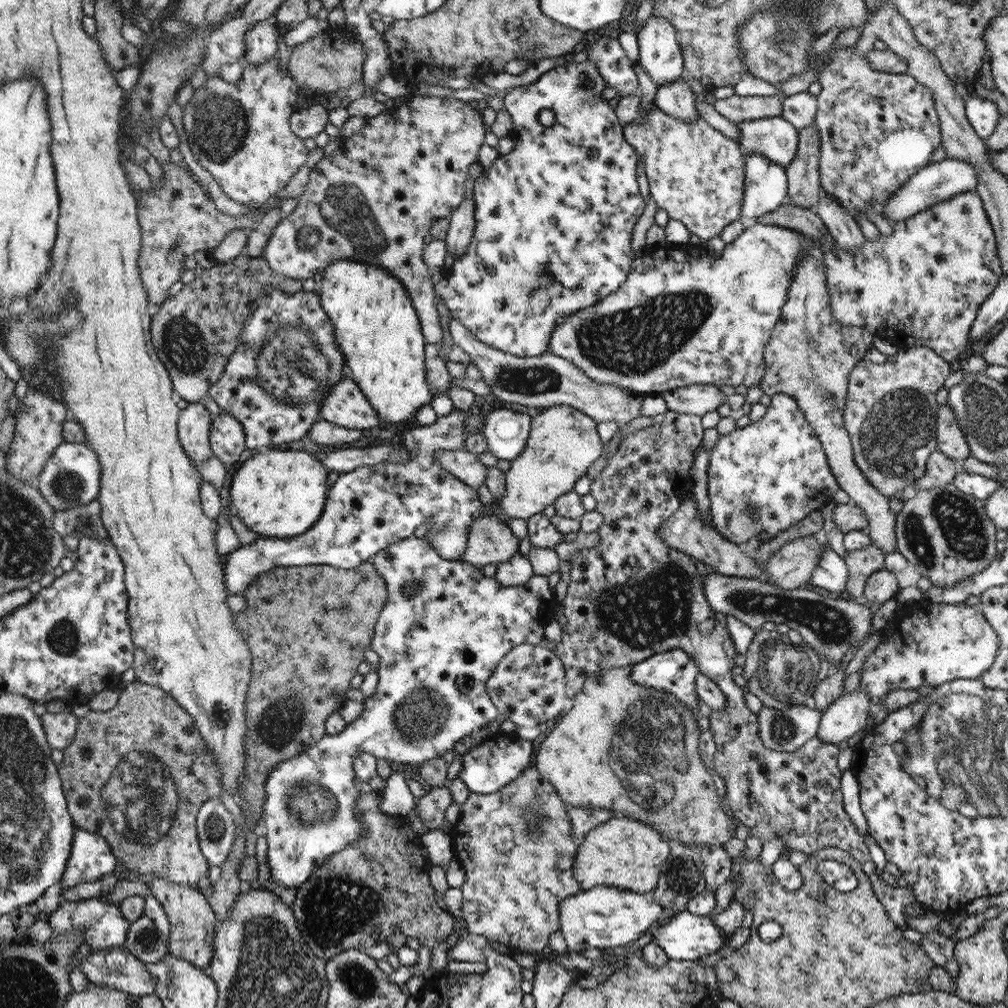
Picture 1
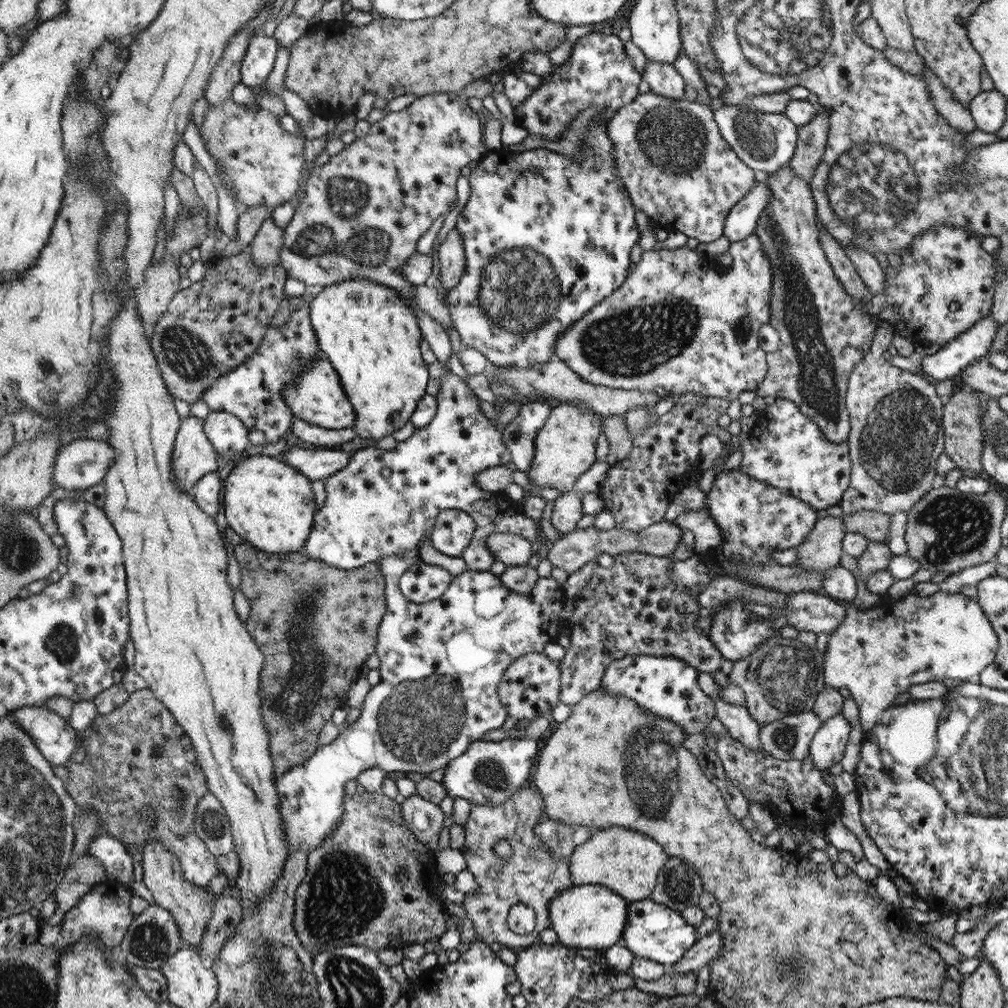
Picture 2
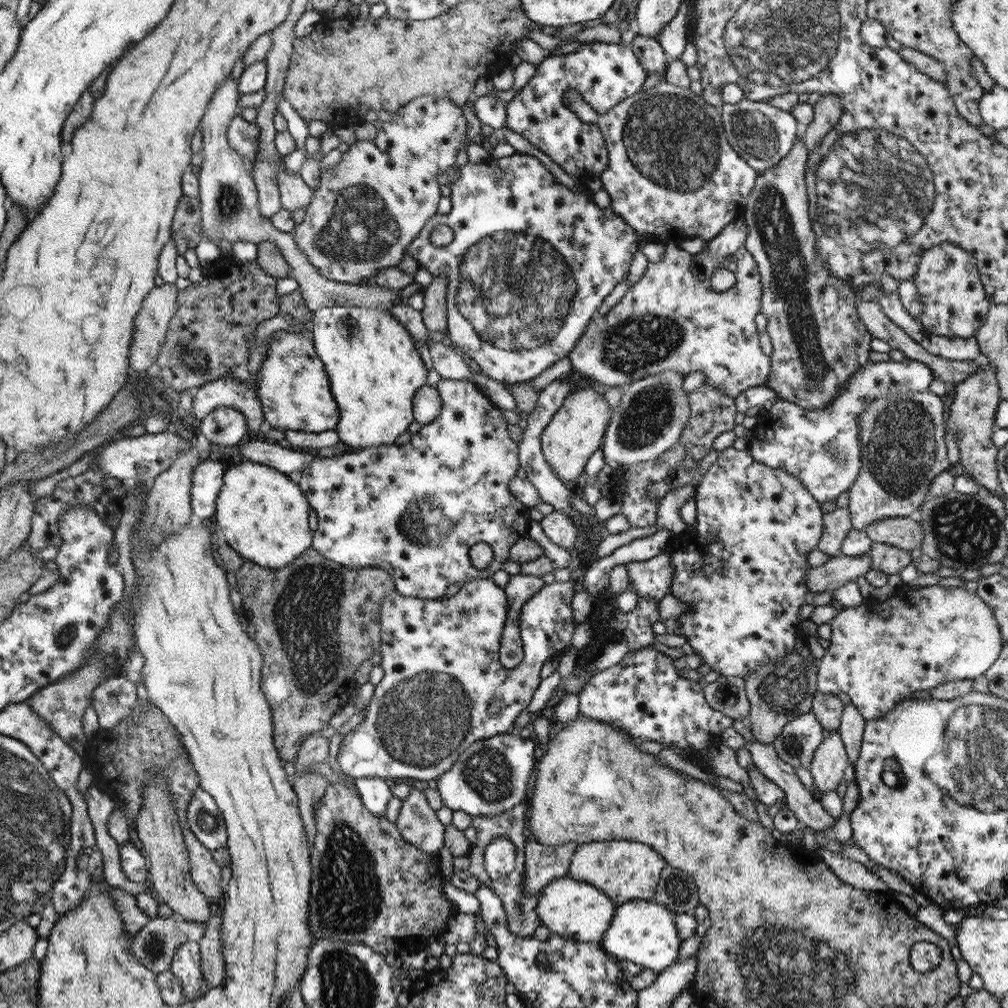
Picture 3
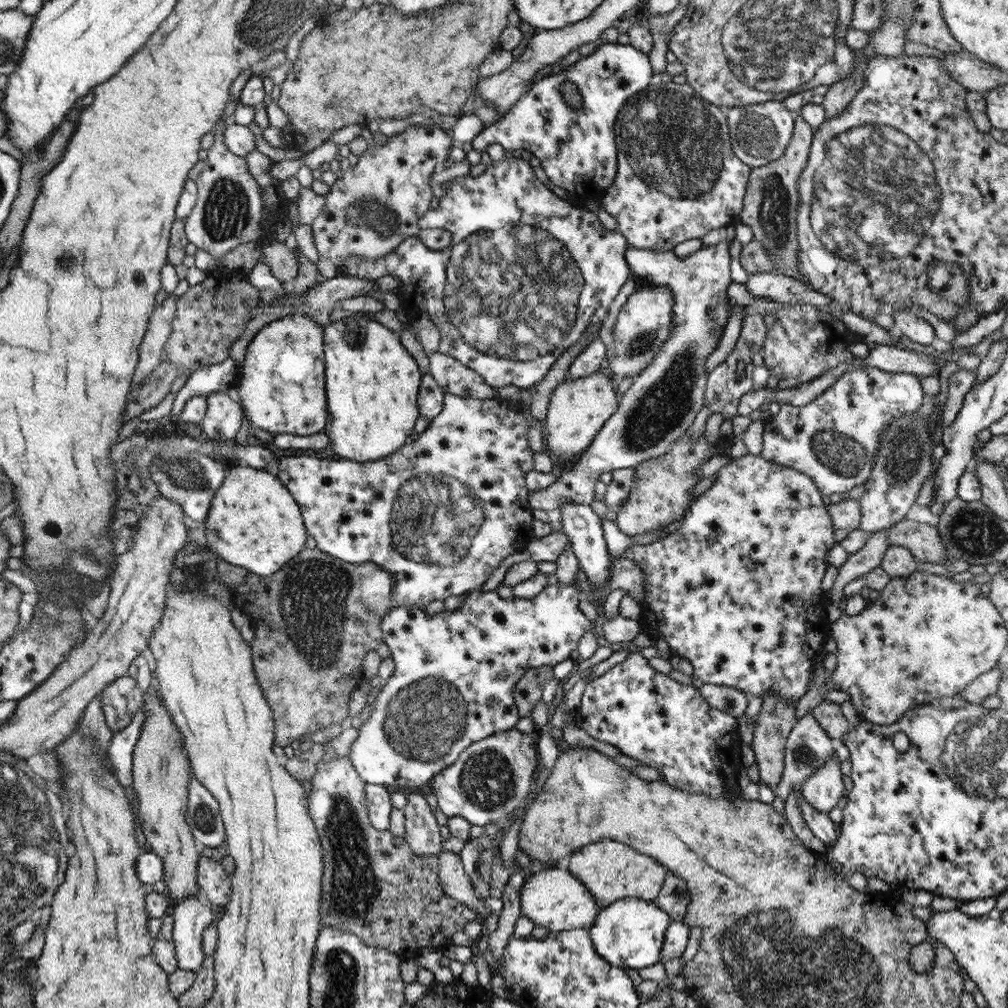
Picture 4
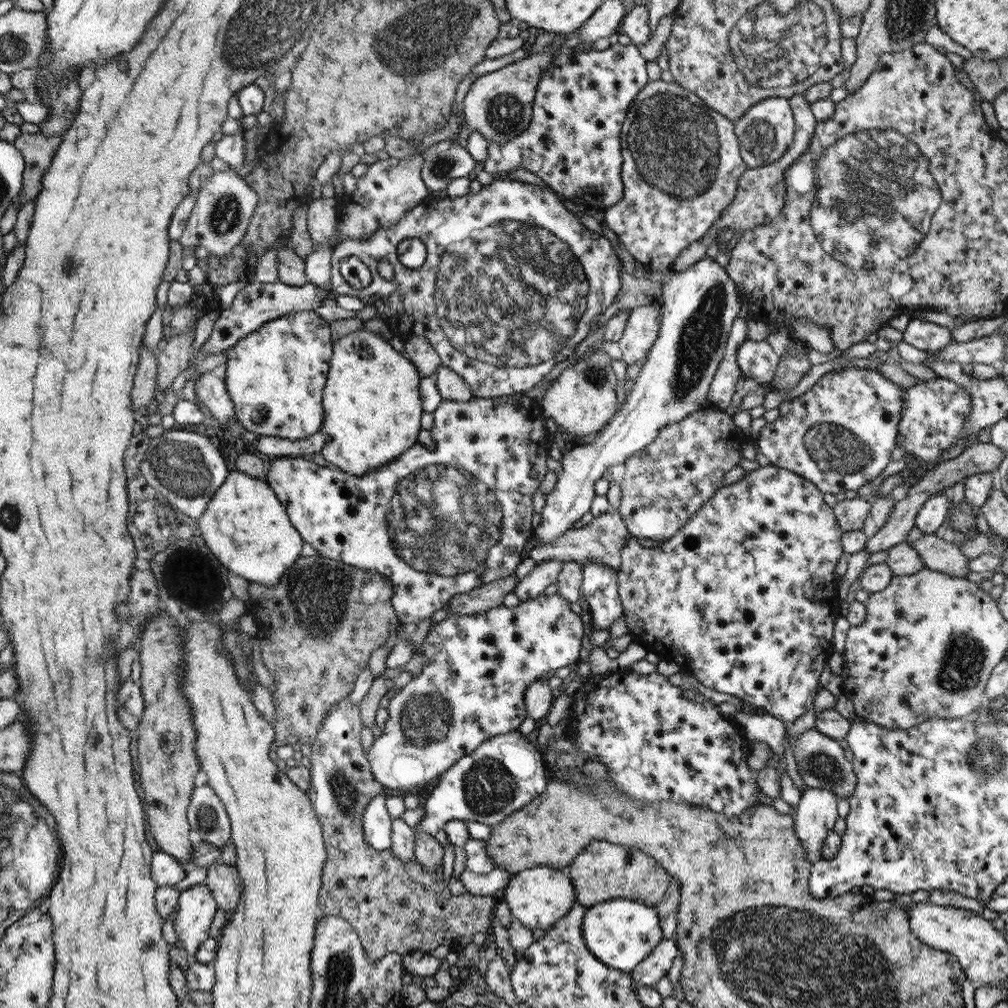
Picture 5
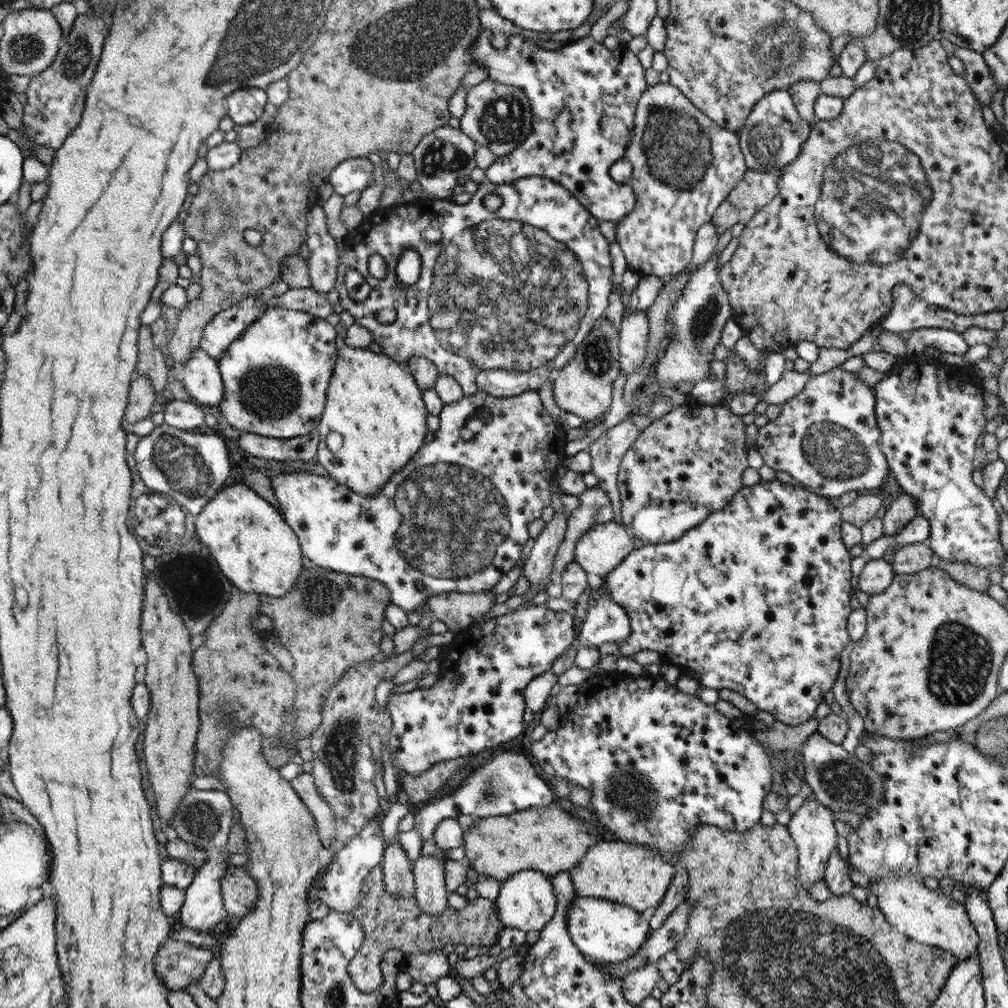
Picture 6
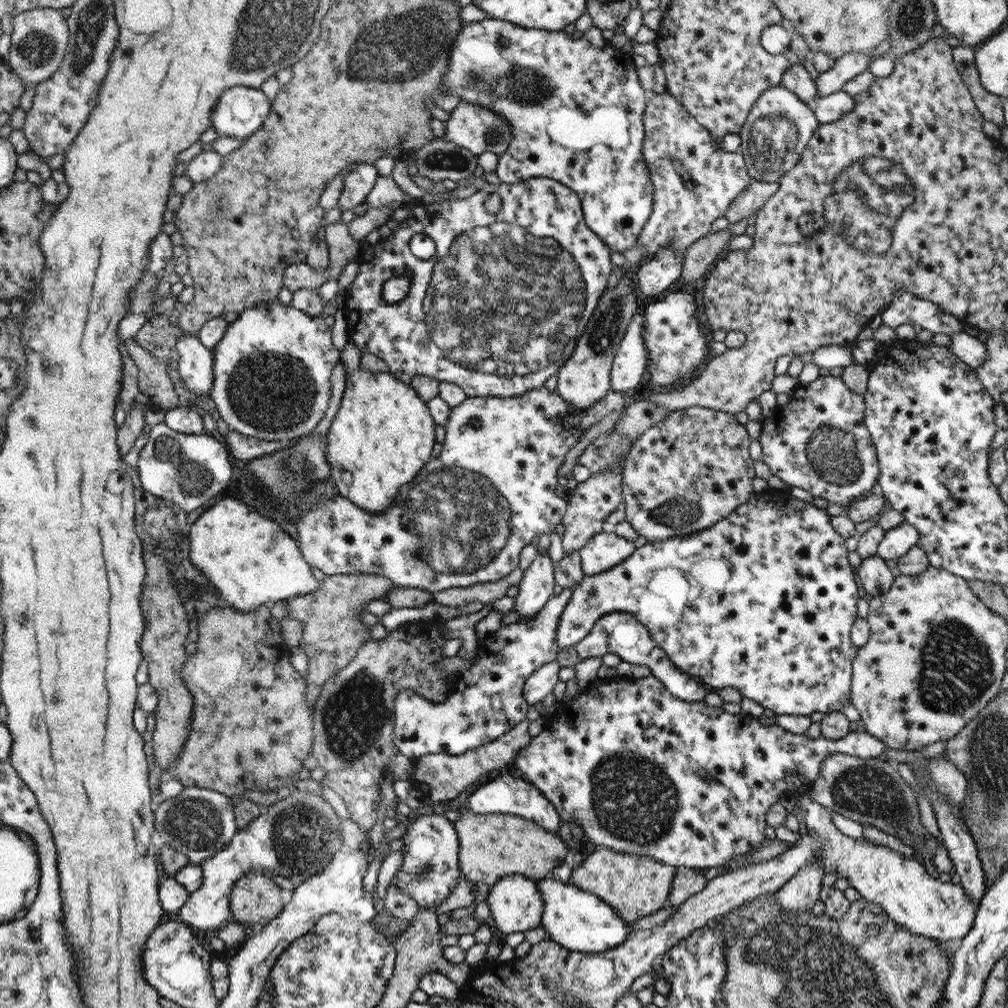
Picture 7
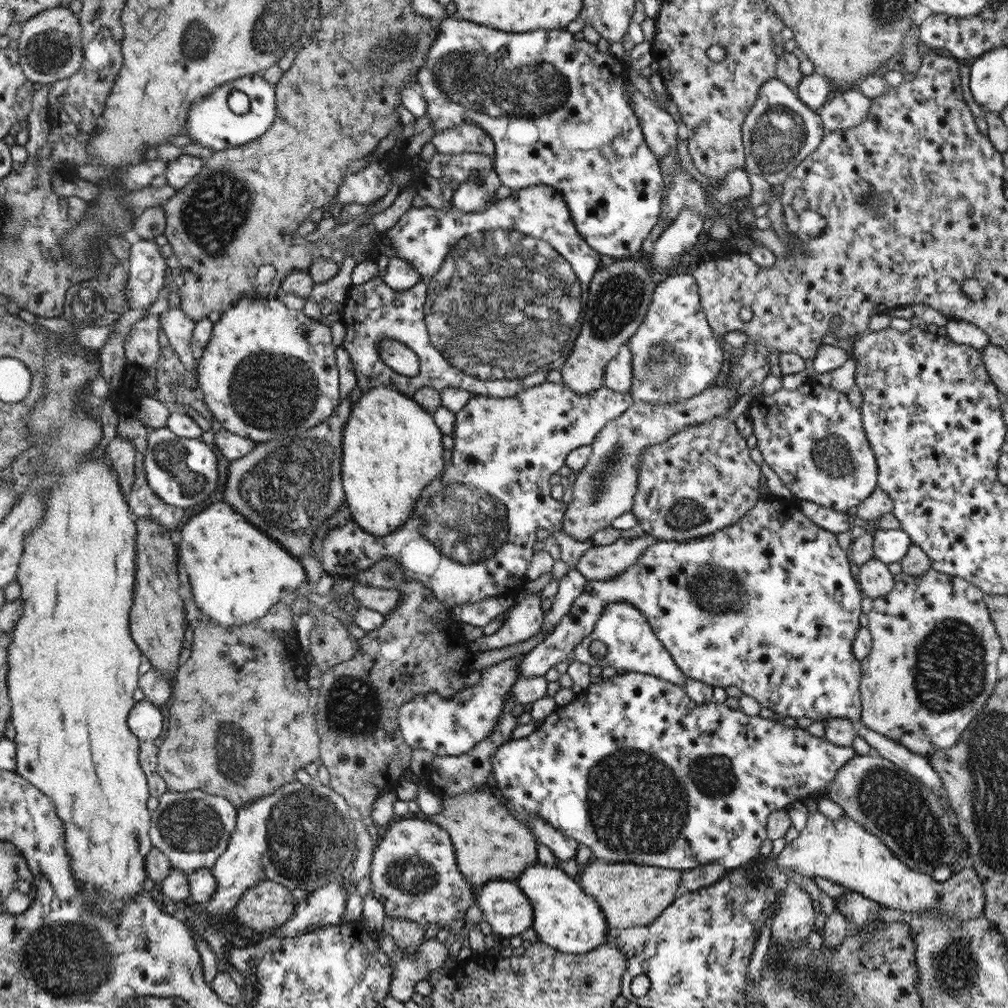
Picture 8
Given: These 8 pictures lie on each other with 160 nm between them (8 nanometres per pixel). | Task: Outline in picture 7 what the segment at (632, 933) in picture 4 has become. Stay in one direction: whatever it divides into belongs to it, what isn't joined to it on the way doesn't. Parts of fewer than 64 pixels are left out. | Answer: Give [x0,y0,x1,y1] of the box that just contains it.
[535,876,630,953]

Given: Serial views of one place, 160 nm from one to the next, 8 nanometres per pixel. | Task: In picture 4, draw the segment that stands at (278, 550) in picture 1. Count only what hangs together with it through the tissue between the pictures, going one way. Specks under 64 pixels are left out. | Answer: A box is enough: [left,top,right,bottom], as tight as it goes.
[276,394,536,608]

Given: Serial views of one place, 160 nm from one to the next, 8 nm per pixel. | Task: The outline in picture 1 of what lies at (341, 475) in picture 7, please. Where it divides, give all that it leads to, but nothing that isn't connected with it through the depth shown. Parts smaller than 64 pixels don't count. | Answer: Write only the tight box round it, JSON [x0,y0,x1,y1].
[319,260,432,425]

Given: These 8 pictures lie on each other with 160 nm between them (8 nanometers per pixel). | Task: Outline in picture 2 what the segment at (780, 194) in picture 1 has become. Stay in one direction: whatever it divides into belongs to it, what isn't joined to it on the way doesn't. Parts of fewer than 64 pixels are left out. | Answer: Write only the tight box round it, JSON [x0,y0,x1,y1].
[723,172,771,243]

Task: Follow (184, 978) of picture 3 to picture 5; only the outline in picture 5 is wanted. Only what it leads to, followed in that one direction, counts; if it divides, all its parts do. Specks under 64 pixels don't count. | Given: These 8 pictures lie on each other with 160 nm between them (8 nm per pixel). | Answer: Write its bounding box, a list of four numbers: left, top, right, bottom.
[175,883,218,961]

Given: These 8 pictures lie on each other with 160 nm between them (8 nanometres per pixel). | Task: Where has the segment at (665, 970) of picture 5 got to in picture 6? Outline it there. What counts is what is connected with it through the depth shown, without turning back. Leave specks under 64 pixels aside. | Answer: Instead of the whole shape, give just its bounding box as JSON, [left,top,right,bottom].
[621,962,661,1006]

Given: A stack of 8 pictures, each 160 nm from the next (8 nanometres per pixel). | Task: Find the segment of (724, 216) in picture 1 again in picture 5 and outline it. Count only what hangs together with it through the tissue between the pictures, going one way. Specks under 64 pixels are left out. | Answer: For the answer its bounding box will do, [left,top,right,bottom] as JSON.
[604,79,747,270]

